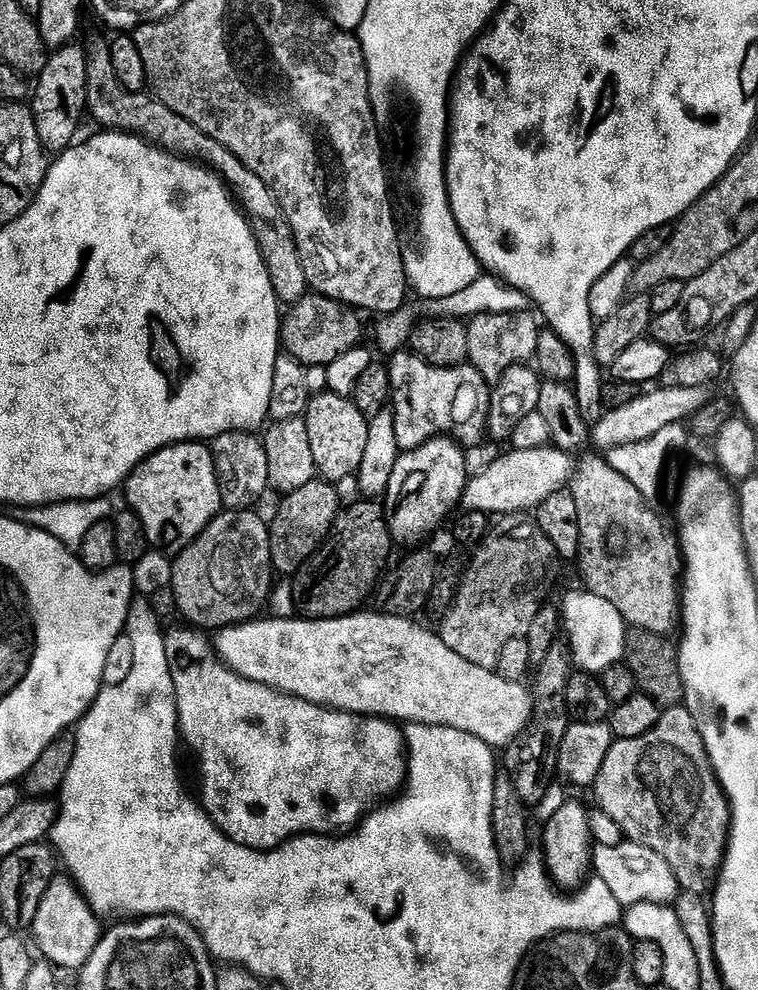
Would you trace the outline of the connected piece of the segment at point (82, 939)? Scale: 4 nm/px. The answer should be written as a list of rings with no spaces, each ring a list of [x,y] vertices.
[[[55,879],[40,899],[40,909],[34,914],[33,920],[36,921],[32,928],[36,931],[36,940],[40,943],[41,950],[49,956],[45,957],[53,965],[61,964],[64,968],[80,970],[88,963],[98,946],[102,935],[102,920],[92,911],[92,905],[88,903],[85,893],[71,879],[60,879]]]

